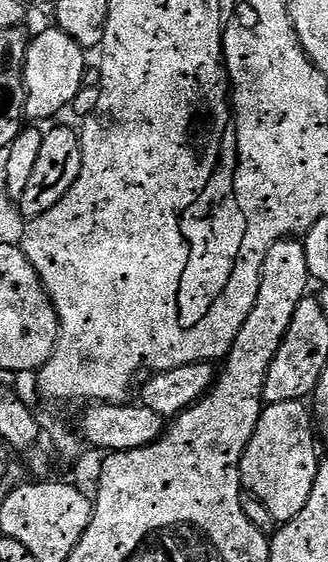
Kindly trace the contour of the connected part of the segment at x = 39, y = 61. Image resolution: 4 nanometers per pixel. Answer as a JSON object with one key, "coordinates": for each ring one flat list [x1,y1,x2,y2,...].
{"coordinates":[[51,29,51,31,42,31,37,36,36,34,31,38,30,48,26,54,26,119,30,121,38,121,34,119,50,119,53,115,58,115,62,110,69,108,74,102,76,93,80,93,80,89,87,82,86,79,86,55,87,52,76,41,72,41,72,37,68,37,68,33,59,31,57,29]]}

